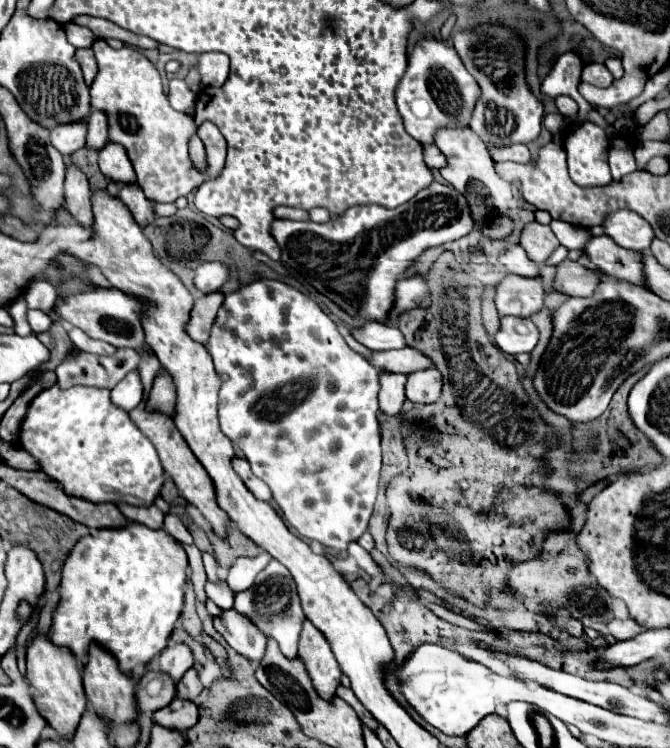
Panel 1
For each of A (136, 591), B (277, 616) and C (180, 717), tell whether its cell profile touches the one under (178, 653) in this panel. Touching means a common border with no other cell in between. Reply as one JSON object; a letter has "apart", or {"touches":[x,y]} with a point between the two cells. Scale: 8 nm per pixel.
{"A":{"touches":[161,651]},"B":"apart","C":"apart"}

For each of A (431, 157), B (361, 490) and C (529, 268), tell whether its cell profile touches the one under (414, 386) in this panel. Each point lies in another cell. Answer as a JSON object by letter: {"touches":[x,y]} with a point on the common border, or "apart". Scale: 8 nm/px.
{"A":"apart","B":"apart","C":"apart"}

